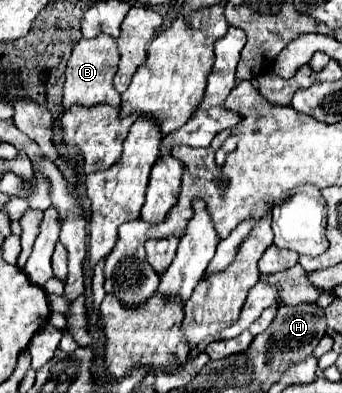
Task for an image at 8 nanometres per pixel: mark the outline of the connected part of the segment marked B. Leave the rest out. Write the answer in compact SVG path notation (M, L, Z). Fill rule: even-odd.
M101 33L101 37L93 37L93 39L81 37L79 43L73 47L73 53L67 61L63 107L65 109L69 109L71 105L91 107L91 105L99 105L99 103L119 107L121 95L113 89L113 75L117 71L117 63L119 63L119 51L117 51L117 43L113 37L105 37L103 33Z

